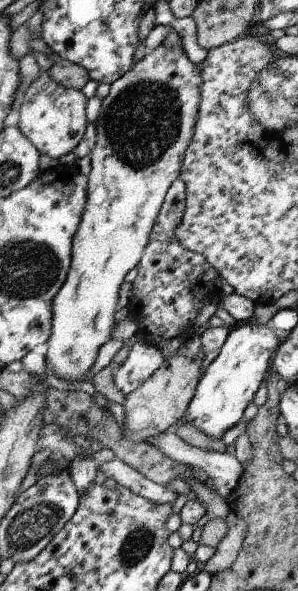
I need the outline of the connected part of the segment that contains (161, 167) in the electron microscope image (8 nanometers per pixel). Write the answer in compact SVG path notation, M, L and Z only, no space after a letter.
M161 43L158 47L147 53L143 58L135 63L133 68L130 68L121 79L110 84L107 96L102 100L100 113L97 120L94 122L96 126L97 142L90 154L91 170L88 176L91 176L91 200L87 201L87 216L83 217L83 228L79 229L79 240L75 240L75 264L70 264L71 276L67 275L67 288L63 288L63 292L59 293L59 300L55 300L55 332L51 332L51 340L48 340L48 348L46 353L47 370L51 374L55 374L58 378L66 380L81 380L87 370L91 370L91 366L95 364L97 352L99 348L105 344L113 336L113 314L117 310L117 300L119 300L119 286L125 280L125 274L135 268L142 260L145 254L146 246L149 244L150 234L157 220L157 216L161 214L162 204L166 200L167 194L175 180L180 178L182 160L185 159L185 154L189 150L191 139L193 136L193 128L197 126L199 110L199 86L201 84L202 70L193 64L183 47L168 47Z

